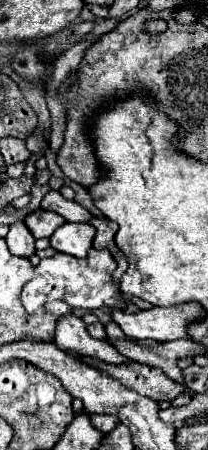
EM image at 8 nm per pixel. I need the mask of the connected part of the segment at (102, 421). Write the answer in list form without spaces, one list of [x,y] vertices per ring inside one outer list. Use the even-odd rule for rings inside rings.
[[[92,415],[92,425],[102,433],[110,433],[120,425],[120,419],[116,419],[114,415]]]

